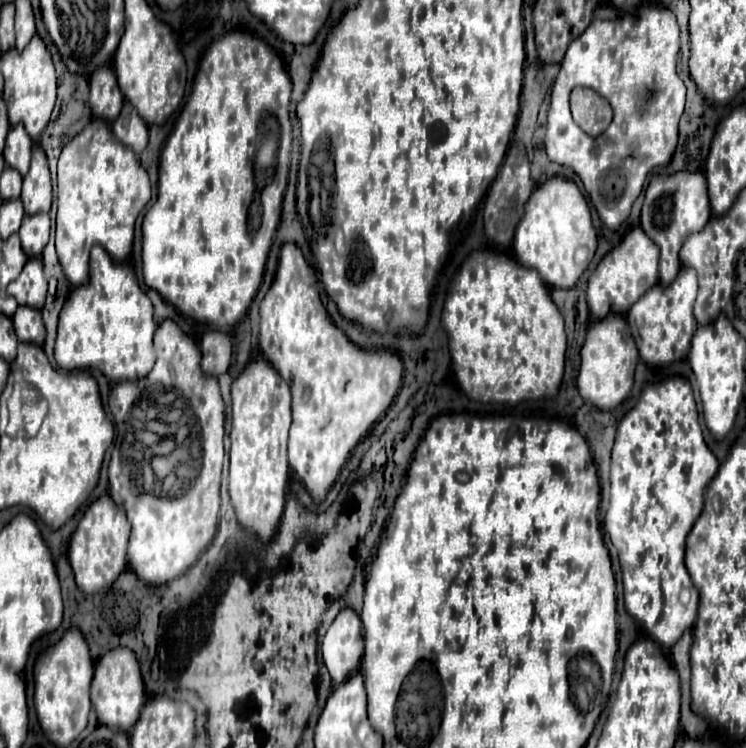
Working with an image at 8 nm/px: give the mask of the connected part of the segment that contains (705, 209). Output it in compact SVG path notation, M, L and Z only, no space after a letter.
M675 172L669 176L655 174L649 180L649 186L645 190L645 202L641 212L641 228L645 234L659 246L659 284L669 286L679 268L679 248L681 242L693 234L703 230L707 220L711 218L711 206L707 198L707 180L701 172Z

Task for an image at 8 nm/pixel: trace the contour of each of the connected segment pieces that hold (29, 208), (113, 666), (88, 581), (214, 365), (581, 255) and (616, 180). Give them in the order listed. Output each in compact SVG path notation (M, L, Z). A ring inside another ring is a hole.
M39 142L33 144L33 160L31 168L23 178L23 192L21 202L25 206L25 214L49 212L51 208L51 174L47 154Z
M113 648L95 662L95 676L91 682L91 704L95 706L101 724L113 730L129 732L139 718L139 710L145 704L145 686L139 670L139 662L129 648Z
M103 494L93 504L89 504L69 540L69 554L67 554L75 574L75 582L83 592L95 594L103 586L111 586L111 582L125 570L129 530L131 526L127 522L125 508L117 506L111 496Z
M207 330L201 338L201 368L205 374L219 376L227 372L231 362L231 338L221 330Z
M551 176L539 184L527 200L525 214L515 228L513 250L517 262L535 268L547 286L571 288L591 264L595 248L595 228L591 224L589 206L579 188L563 176Z
M641 4L633 14L625 14L617 20L593 18L585 32L571 42L567 54L561 62L561 72L555 80L551 92L551 108L547 116L547 136L545 152L549 160L559 162L575 170L581 178L593 206L597 208L601 220L611 230L617 230L621 222L629 216L635 198L641 194L647 176L653 168L663 168L669 164L677 146L677 122L685 106L685 84L677 76L677 62L681 52L681 38L675 14L661 4ZM575 86L585 86L601 94L613 108L611 126L597 138L585 134L571 118L569 92Z

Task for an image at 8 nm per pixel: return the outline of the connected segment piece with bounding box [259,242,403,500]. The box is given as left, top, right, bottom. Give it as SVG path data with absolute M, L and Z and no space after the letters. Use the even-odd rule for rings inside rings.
M295 242L283 244L275 280L261 302L259 346L265 358L291 386L293 424L289 432L289 466L305 482L313 498L323 500L339 470L347 462L351 450L359 444L361 438L365 438L373 424L385 416L385 410L389 408L401 386L403 364L391 350L363 350L355 346L343 334L343 330L335 326L321 302L317 272L307 264L301 248Z

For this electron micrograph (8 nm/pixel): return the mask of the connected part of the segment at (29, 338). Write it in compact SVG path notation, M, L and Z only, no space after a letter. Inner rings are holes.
M19 306L13 314L15 332L21 342L31 342L41 346L45 340L45 326L41 320L41 312L33 306Z

